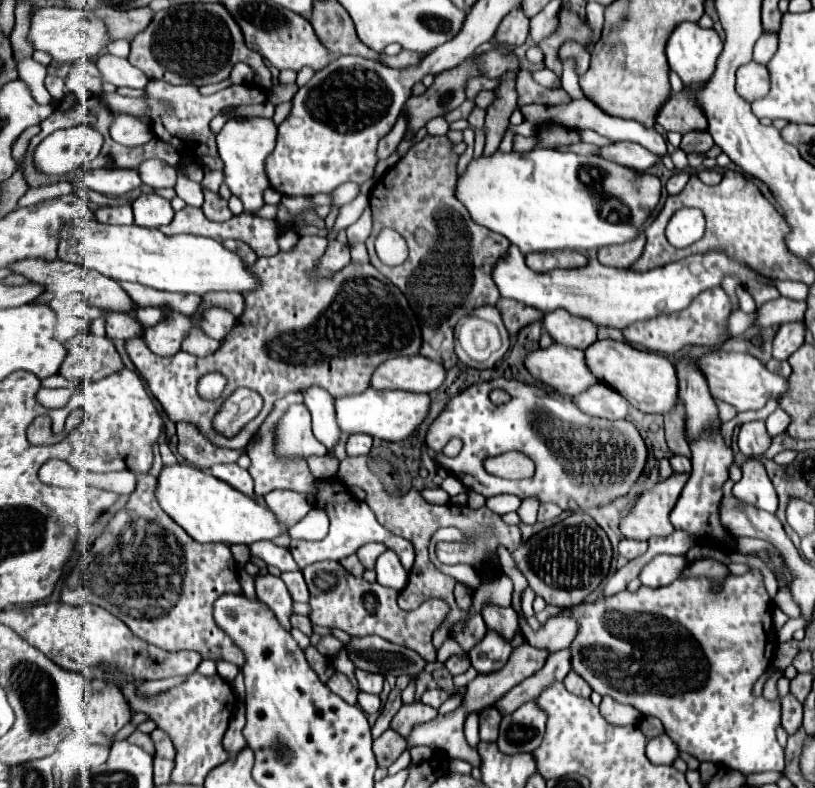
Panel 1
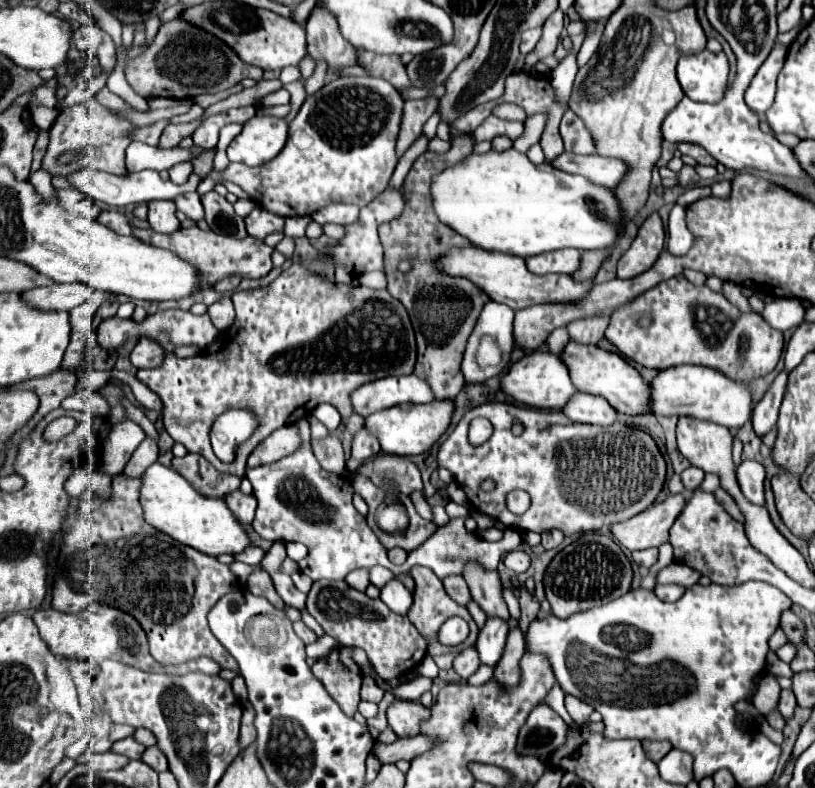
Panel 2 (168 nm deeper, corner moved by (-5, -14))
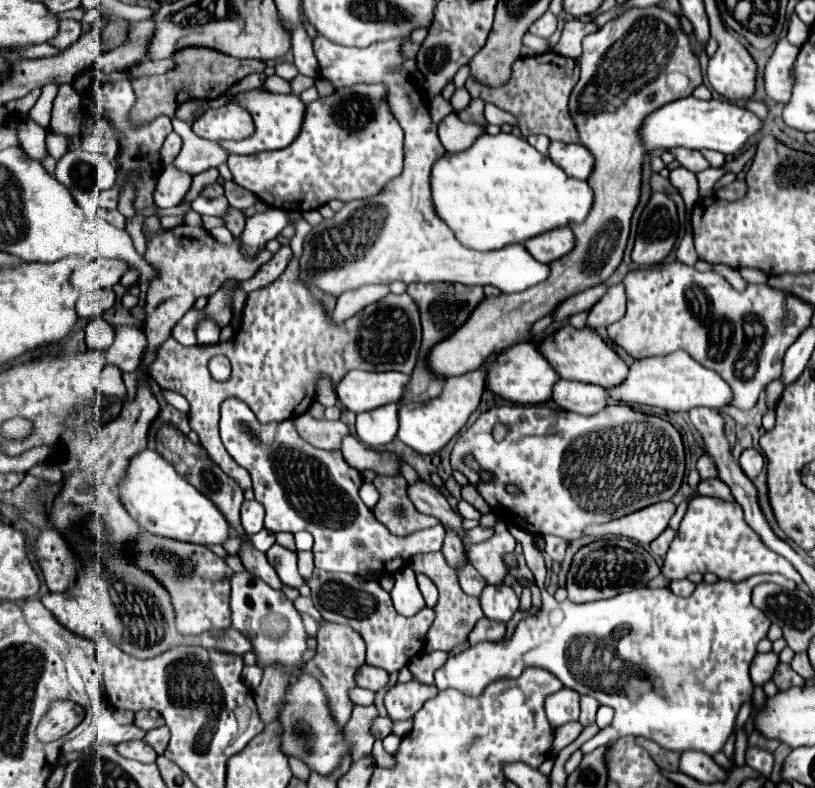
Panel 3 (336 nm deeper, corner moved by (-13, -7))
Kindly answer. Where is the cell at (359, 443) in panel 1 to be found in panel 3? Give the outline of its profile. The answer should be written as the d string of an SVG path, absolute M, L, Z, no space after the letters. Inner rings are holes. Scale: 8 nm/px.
M397 404L357 414L357 438L371 448L389 444L397 434Z

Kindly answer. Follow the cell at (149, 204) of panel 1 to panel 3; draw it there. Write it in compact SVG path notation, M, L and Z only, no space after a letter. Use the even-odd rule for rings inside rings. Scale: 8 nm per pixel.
M173 164L165 166L159 180L157 180L155 192L153 192L155 206L157 208L177 206L185 198L185 194L189 192L189 186L191 186L191 176L177 170Z

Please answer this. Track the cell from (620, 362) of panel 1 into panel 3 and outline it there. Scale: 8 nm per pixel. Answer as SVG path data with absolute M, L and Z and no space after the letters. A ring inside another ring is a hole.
M565 324L555 334L545 338L539 350L563 380L577 380L577 382L597 384L603 388L615 388L627 378L627 372L629 372L629 366L625 364L625 360L591 328L577 330Z

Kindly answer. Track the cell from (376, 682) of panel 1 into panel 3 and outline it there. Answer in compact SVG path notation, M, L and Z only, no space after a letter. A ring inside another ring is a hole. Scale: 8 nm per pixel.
M363 664L363 668L359 668L355 680L357 680L357 686L359 688L367 688L367 690L377 692L377 690L381 690L381 688L387 686L389 674L385 670L379 670L379 668L373 668L373 666Z

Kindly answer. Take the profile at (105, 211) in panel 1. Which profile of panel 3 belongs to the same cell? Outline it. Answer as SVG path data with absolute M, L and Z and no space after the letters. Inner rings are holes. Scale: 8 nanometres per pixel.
M105 210L105 212L103 212L103 220L111 222L111 224L117 226L117 228L125 228L125 224L127 224L125 216L123 216L119 210Z

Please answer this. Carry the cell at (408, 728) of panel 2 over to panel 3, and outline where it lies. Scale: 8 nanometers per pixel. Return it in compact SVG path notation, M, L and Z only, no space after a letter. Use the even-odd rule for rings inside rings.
M411 680L407 684L395 684L385 696L385 708L389 712L389 718L395 722L411 720L419 712L419 708L437 692L439 690L435 686L427 686L417 680Z

